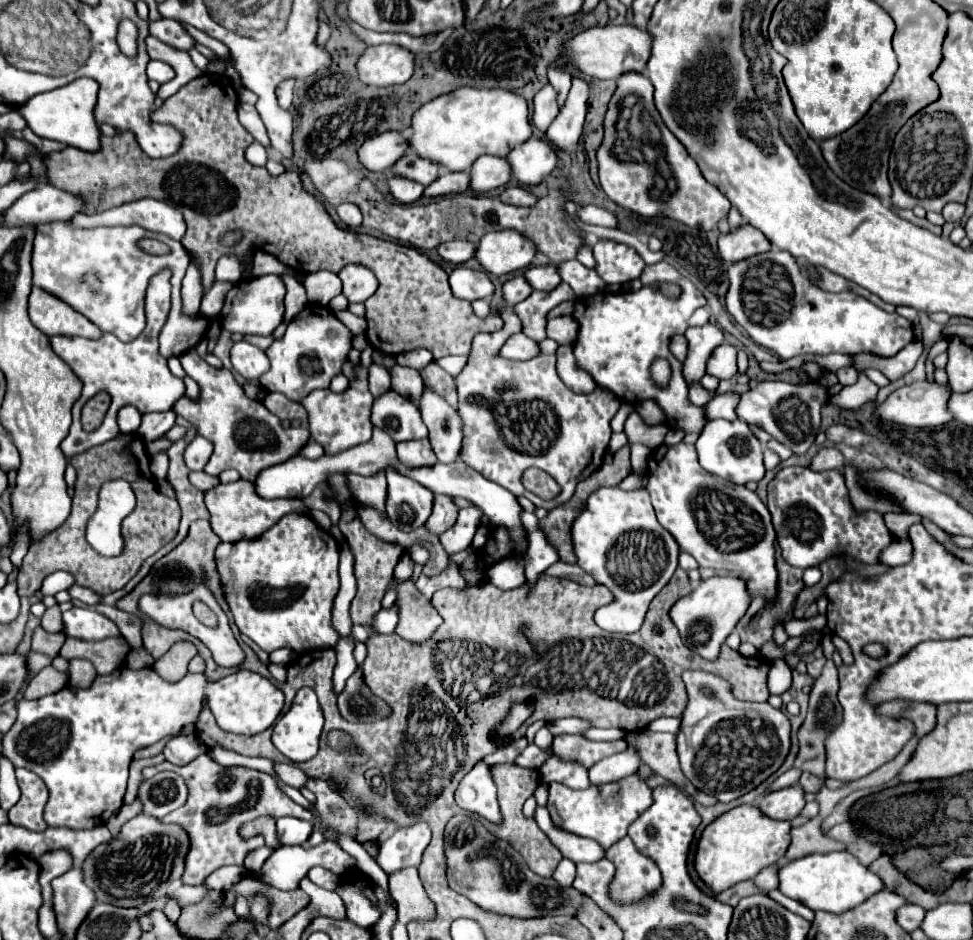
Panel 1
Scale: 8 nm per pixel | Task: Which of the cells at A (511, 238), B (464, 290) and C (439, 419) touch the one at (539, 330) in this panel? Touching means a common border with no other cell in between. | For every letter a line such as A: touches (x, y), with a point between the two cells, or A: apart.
A: apart
B: apart
C: apart

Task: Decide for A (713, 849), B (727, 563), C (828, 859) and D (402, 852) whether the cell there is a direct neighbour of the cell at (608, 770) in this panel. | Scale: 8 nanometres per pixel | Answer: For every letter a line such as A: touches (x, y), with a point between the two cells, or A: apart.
A: apart
B: apart
C: apart
D: apart

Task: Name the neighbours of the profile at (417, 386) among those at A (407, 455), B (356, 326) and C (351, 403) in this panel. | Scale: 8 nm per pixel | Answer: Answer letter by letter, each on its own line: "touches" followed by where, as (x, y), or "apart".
A: apart
B: apart
C: apart

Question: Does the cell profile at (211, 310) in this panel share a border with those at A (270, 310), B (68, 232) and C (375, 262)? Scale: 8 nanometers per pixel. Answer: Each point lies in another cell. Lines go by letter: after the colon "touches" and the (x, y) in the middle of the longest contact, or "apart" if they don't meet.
A: touches (223, 301)
B: touches (204, 316)
C: touches (210, 287)

